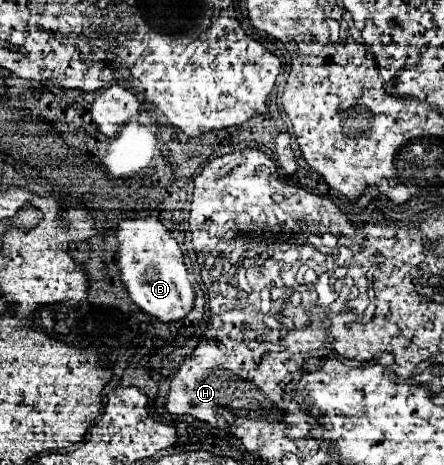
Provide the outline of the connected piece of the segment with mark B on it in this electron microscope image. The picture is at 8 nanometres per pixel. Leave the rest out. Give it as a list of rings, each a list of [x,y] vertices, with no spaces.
[[[156,217],[124,219],[118,223],[116,237],[120,243],[118,265],[122,281],[132,301],[162,323],[182,321],[194,309],[194,289],[188,281],[184,255],[170,231]]]

